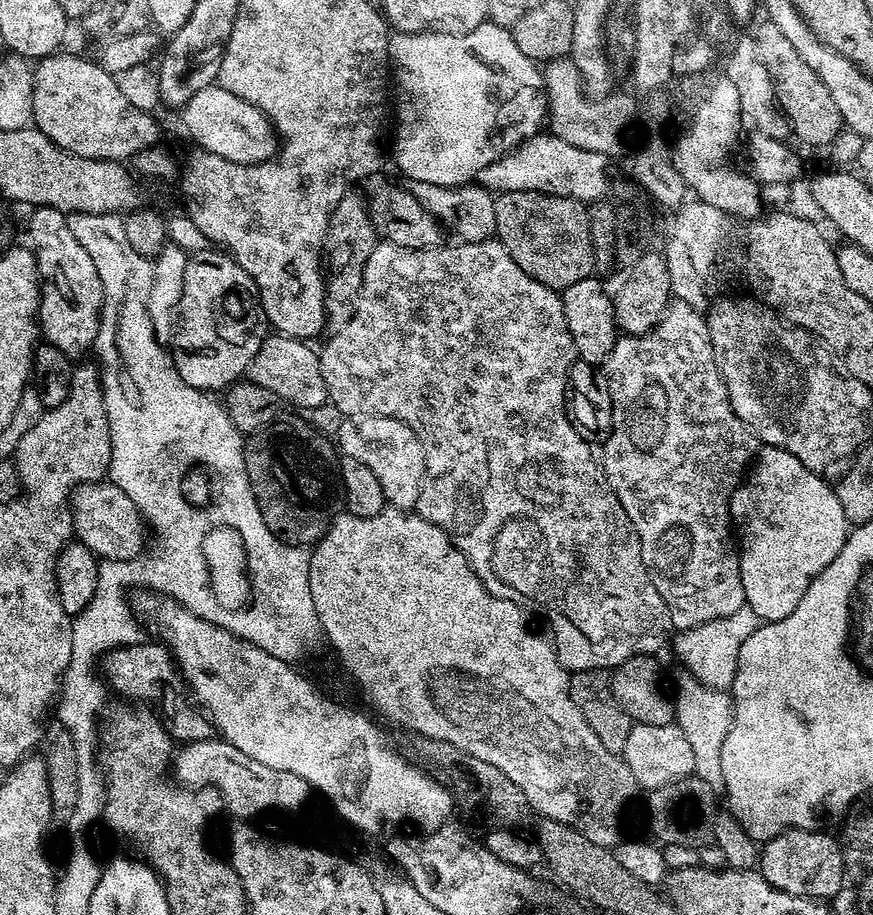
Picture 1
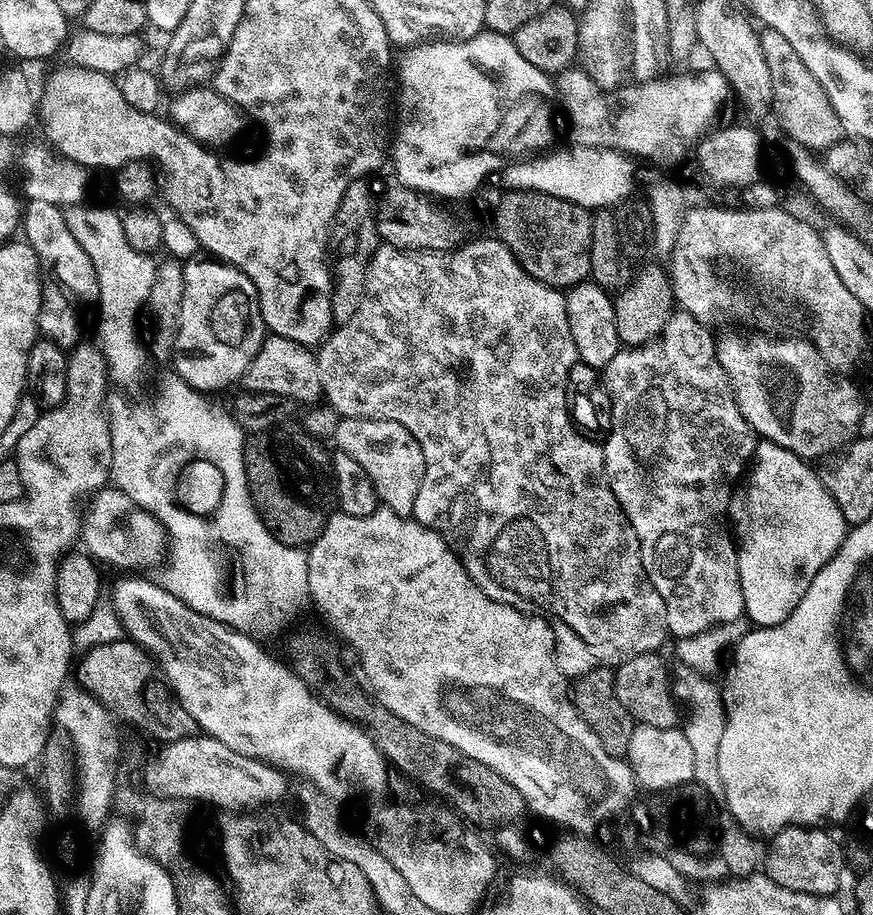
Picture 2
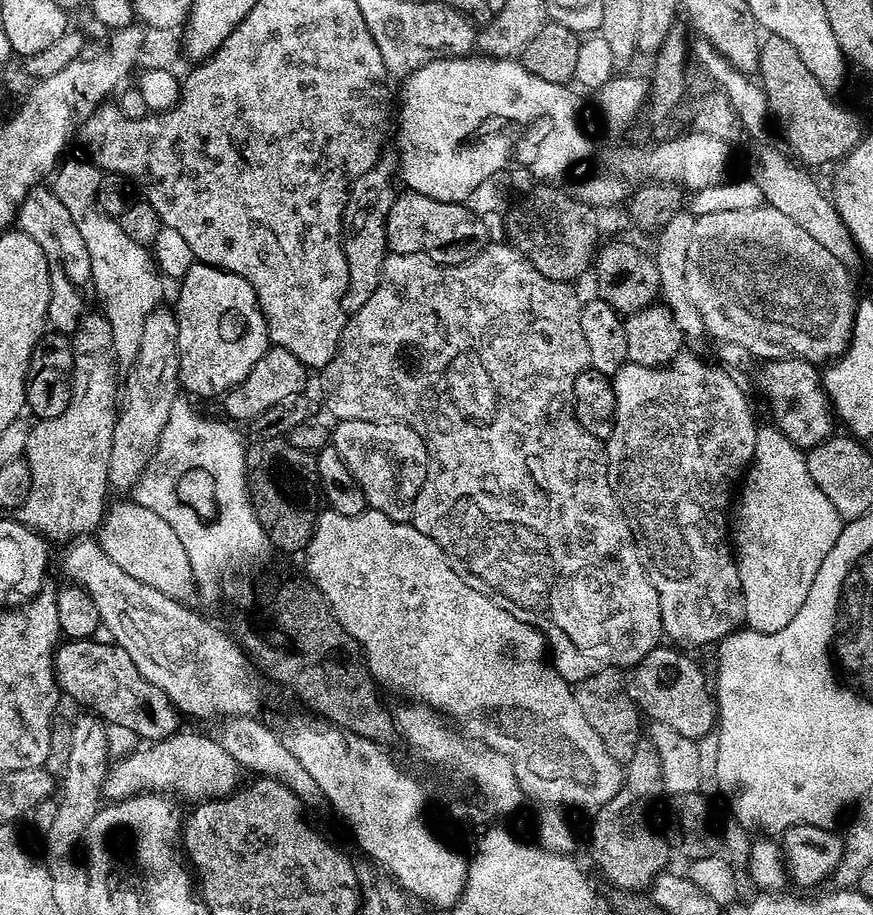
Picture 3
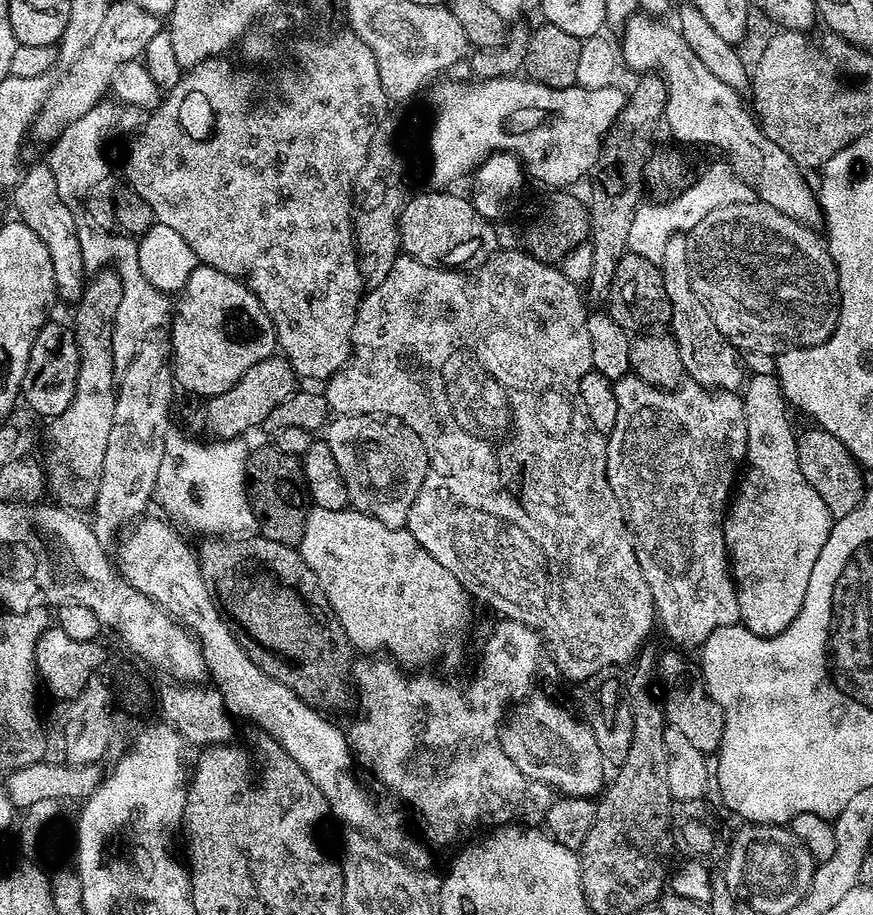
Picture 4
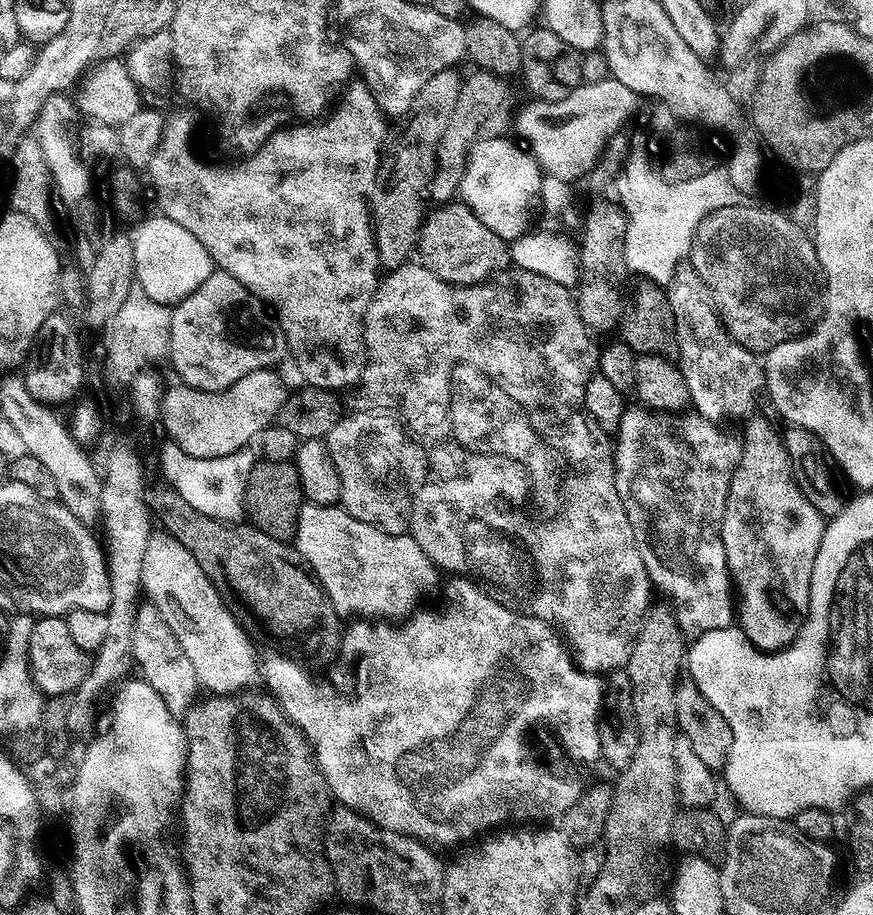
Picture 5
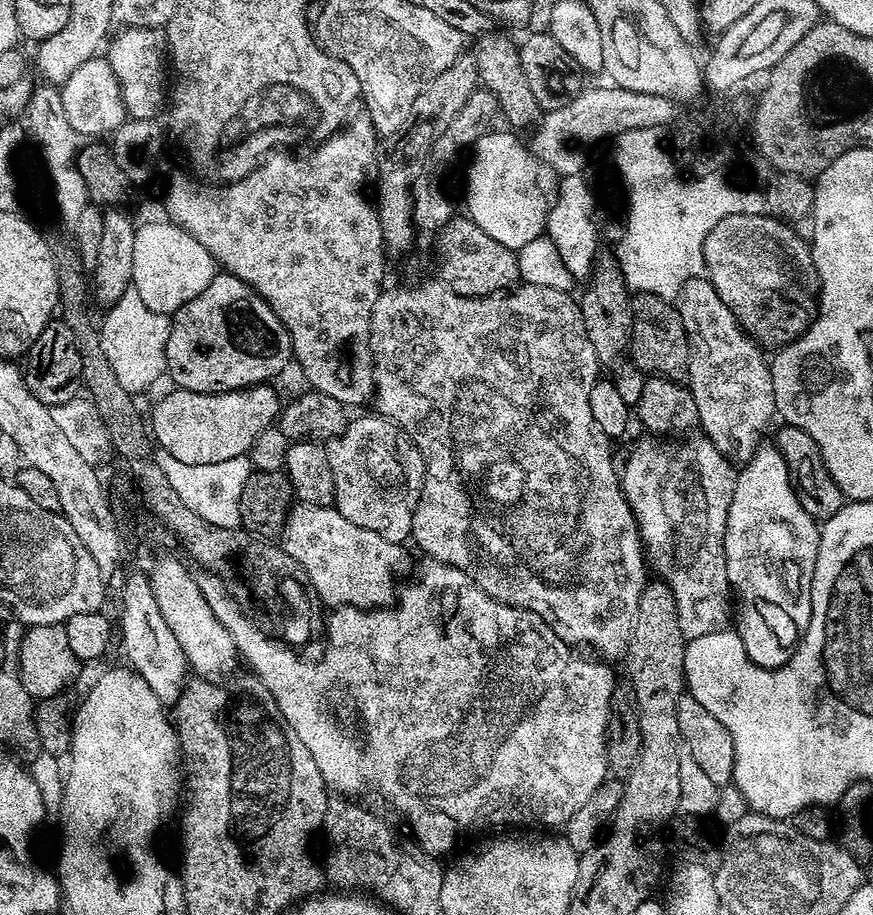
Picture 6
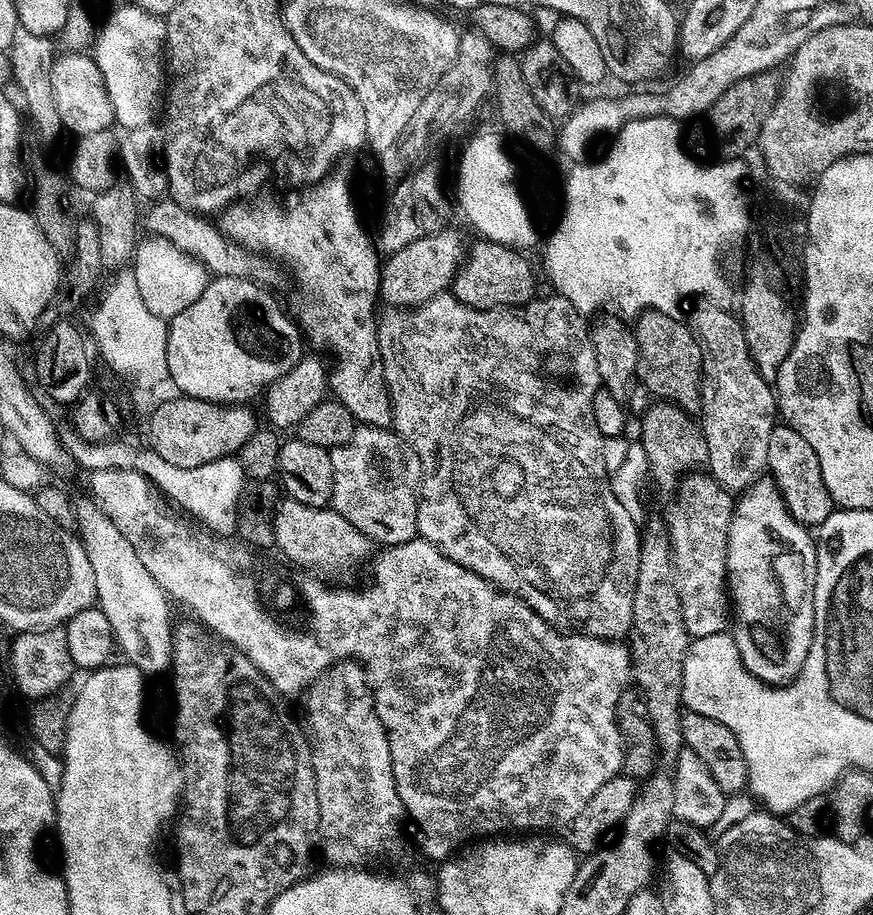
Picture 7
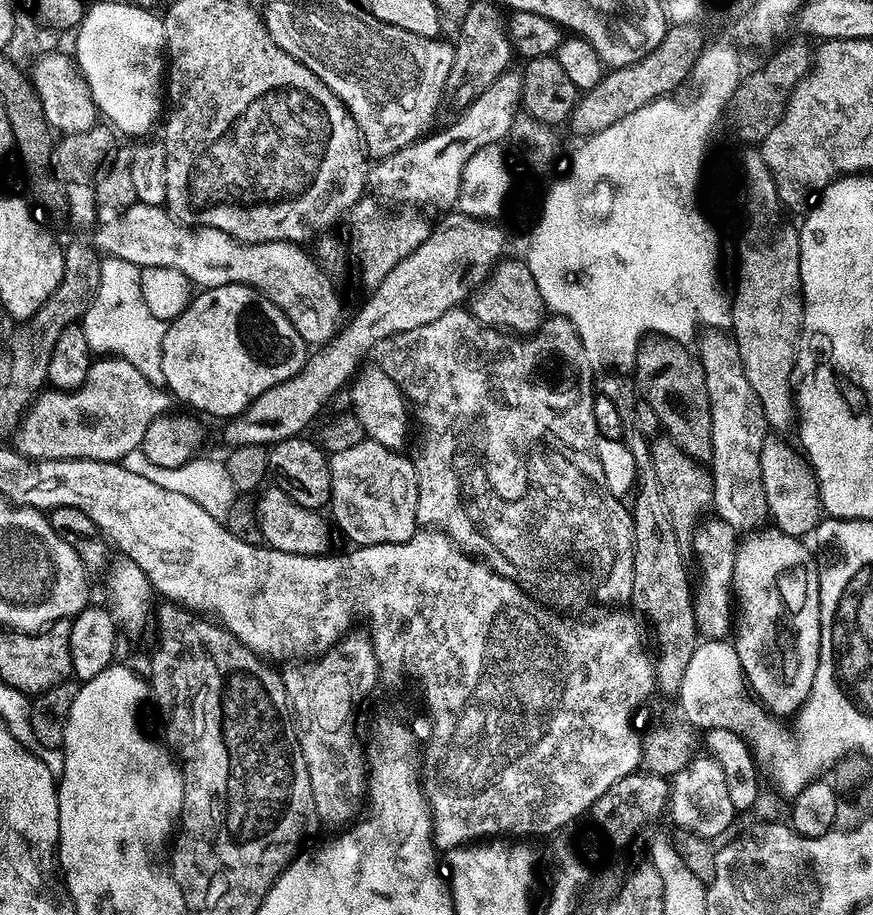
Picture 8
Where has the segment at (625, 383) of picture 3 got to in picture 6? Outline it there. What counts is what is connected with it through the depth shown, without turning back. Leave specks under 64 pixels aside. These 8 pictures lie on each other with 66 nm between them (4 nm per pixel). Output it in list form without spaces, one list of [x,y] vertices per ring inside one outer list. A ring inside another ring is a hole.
[[[704,434],[693,435],[692,441],[688,444],[688,449],[685,450],[684,456],[692,464],[687,464],[684,460],[675,460],[672,457],[672,452],[668,448],[664,448],[660,452],[660,456],[656,453],[656,448],[651,444],[653,441],[640,440],[632,448],[632,453],[628,456],[628,461],[625,462],[624,468],[622,464],[622,475],[620,476],[620,488],[624,491],[626,502],[630,506],[630,510],[636,519],[636,525],[640,531],[640,543],[644,546],[644,555],[647,563],[650,565],[657,577],[663,580],[664,584],[670,588],[676,599],[676,609],[678,610],[678,626],[682,630],[685,641],[693,640],[694,638],[702,638],[702,634],[714,634],[715,632],[725,631],[730,624],[730,612],[728,616],[728,600],[730,604],[730,589],[728,586],[728,575],[726,574],[726,558],[724,557],[724,535],[726,534],[726,518],[730,510],[730,498],[732,497],[732,485],[734,483],[734,468],[730,463],[727,455]]]

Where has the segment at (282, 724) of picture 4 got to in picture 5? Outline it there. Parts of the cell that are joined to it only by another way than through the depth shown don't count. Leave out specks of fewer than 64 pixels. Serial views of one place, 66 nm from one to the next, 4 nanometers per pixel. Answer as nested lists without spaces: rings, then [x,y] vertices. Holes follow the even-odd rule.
[[[163,530],[150,536],[141,570],[140,586],[147,603],[153,604],[158,614],[162,614],[162,622],[166,622],[178,646],[186,654],[190,666],[194,666],[199,687],[209,688],[209,693],[212,694],[240,694],[255,685],[252,683],[258,680],[258,664],[256,668],[256,652],[252,649],[247,634],[240,629],[239,622],[228,613],[227,606],[220,601],[223,600],[221,593],[209,582],[202,566],[194,562],[194,554],[190,554],[190,550],[182,546],[182,542],[178,542]]]

